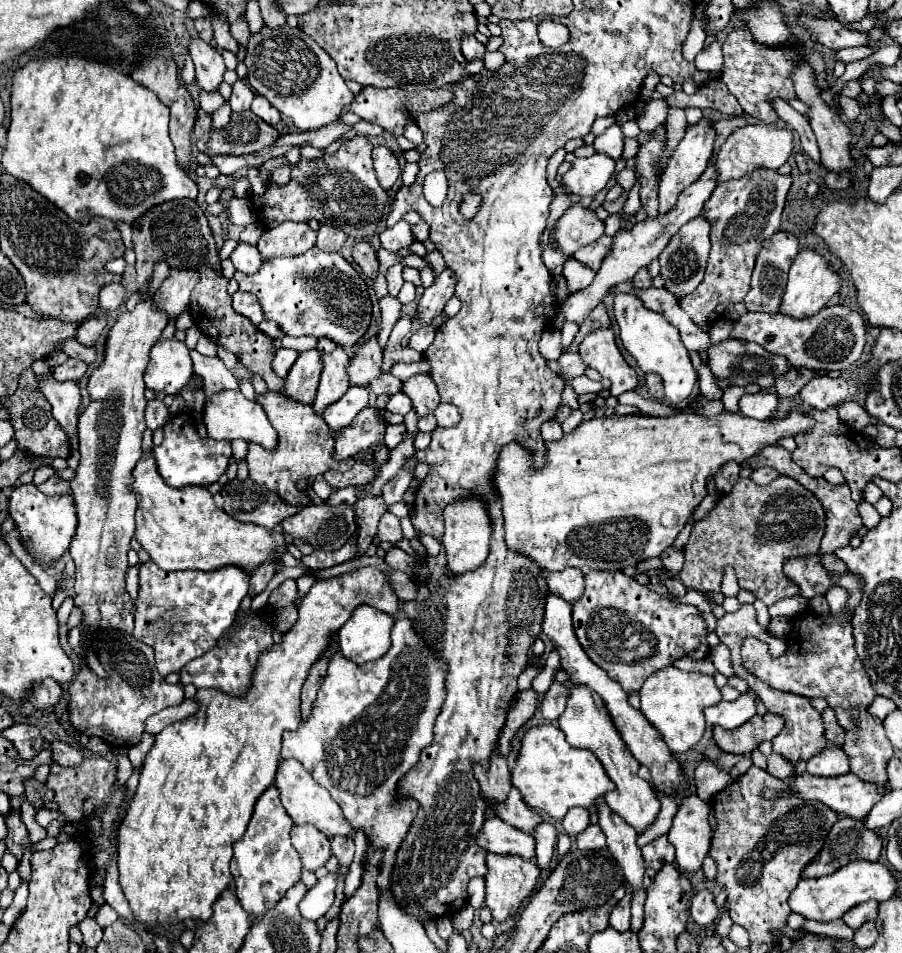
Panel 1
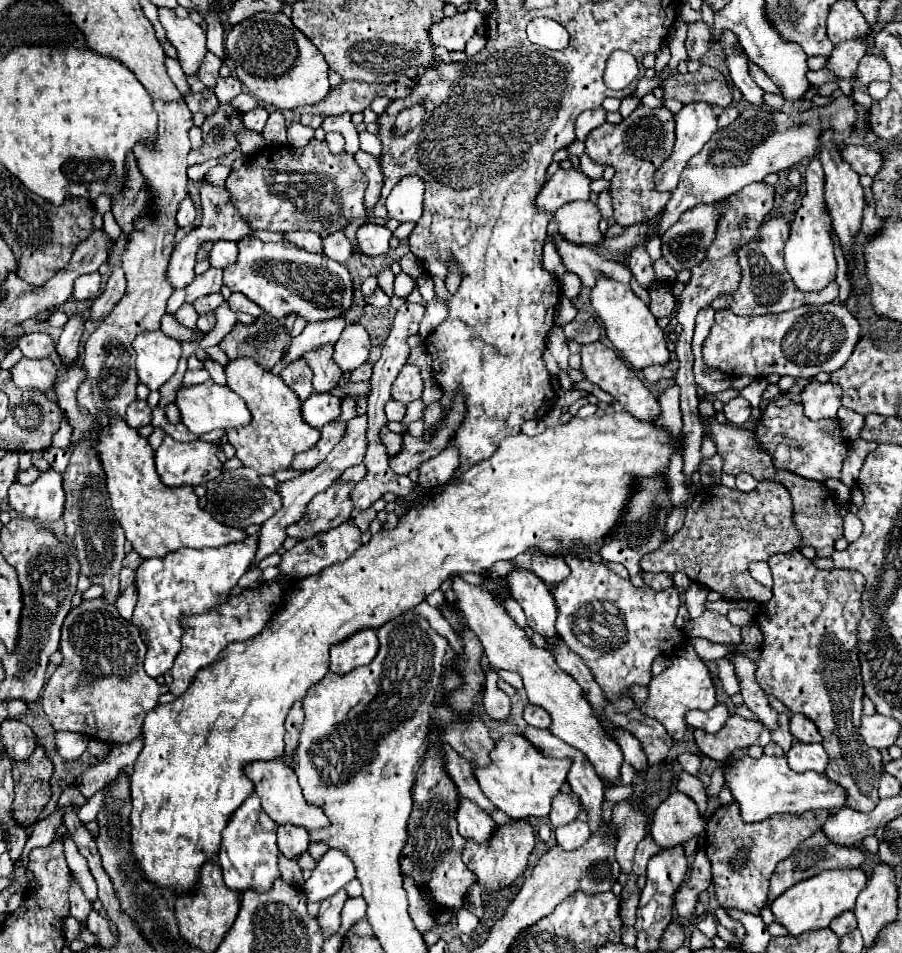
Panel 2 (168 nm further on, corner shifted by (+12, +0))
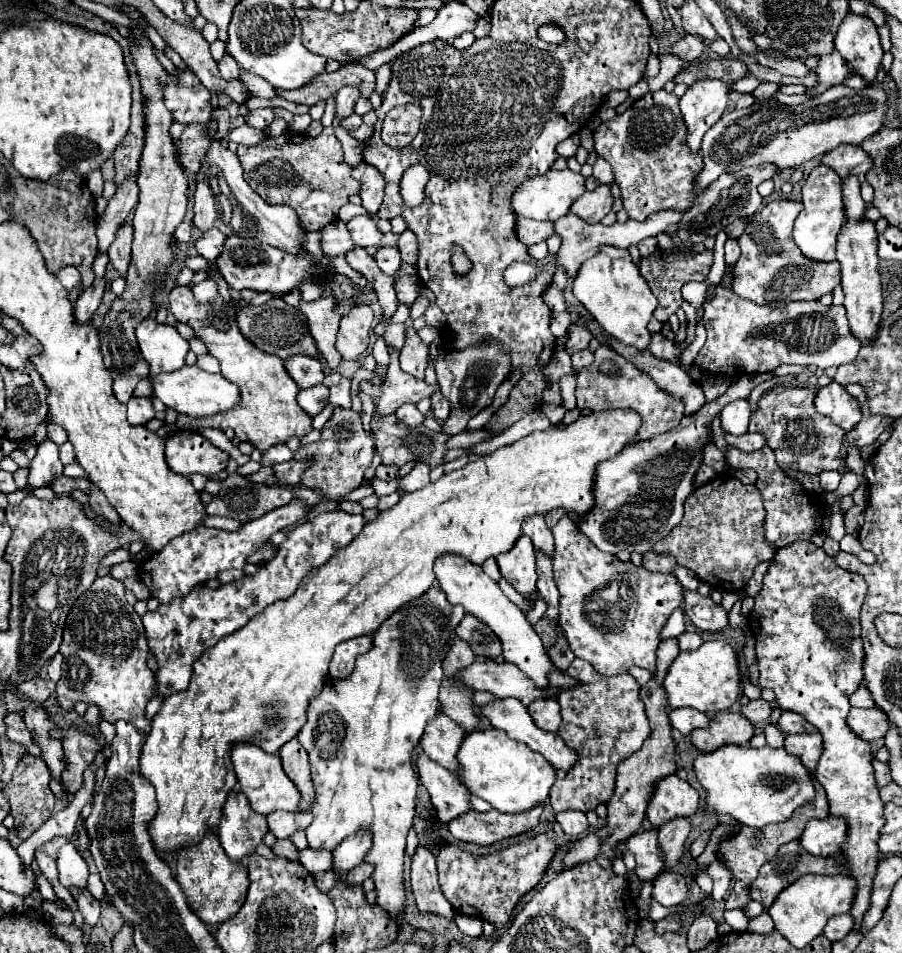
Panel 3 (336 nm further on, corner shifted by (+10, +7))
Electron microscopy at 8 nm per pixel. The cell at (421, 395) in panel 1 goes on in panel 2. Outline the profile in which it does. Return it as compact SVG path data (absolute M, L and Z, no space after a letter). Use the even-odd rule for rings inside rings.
M404 364L398 378L392 384L392 398L410 404L412 400L418 400L422 396L422 376L420 368L414 364Z

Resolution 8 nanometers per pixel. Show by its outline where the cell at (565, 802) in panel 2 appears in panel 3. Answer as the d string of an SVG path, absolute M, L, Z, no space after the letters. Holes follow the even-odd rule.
M574 659L566 673L580 683L558 695L562 707L562 725L558 735L566 745L578 749L580 761L564 779L556 779L550 791L550 805L554 813L568 809L588 813L596 809L598 803L606 803L612 797L618 763L642 747L646 737L650 737L650 727L640 699L640 685L630 673L606 677L582 659Z

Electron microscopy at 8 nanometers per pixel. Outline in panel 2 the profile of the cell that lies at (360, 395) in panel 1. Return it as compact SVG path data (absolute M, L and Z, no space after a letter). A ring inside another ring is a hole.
M314 392L308 400L302 402L302 418L312 428L320 430L324 424L328 424L340 416L340 404L342 404L342 400L332 394Z

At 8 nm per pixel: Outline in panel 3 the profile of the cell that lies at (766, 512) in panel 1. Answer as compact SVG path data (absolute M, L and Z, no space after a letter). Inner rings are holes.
M722 473L692 491L684 505L684 519L654 549L676 557L678 565L694 571L712 589L738 593L748 585L754 567L768 561L768 553L776 553L764 537L764 519L766 509L758 487L744 485L734 475Z

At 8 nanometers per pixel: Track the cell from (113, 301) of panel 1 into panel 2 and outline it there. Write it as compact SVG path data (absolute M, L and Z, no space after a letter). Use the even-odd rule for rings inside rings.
M94 272L94 274L86 274L86 276L80 276L76 282L74 282L74 288L72 288L72 298L74 300L86 300L86 298L94 298L100 290L100 274Z

